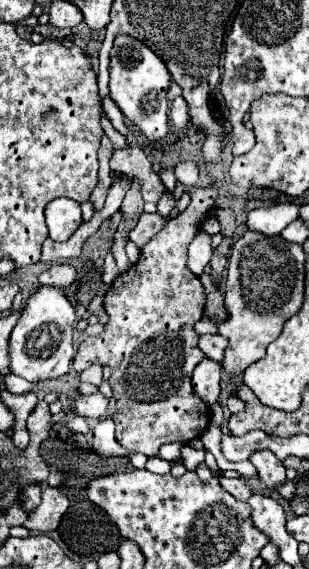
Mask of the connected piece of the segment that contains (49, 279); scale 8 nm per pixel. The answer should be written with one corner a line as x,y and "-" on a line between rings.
52,264
46,272
38,276
44,286
70,286
74,282
74,266
70,264

